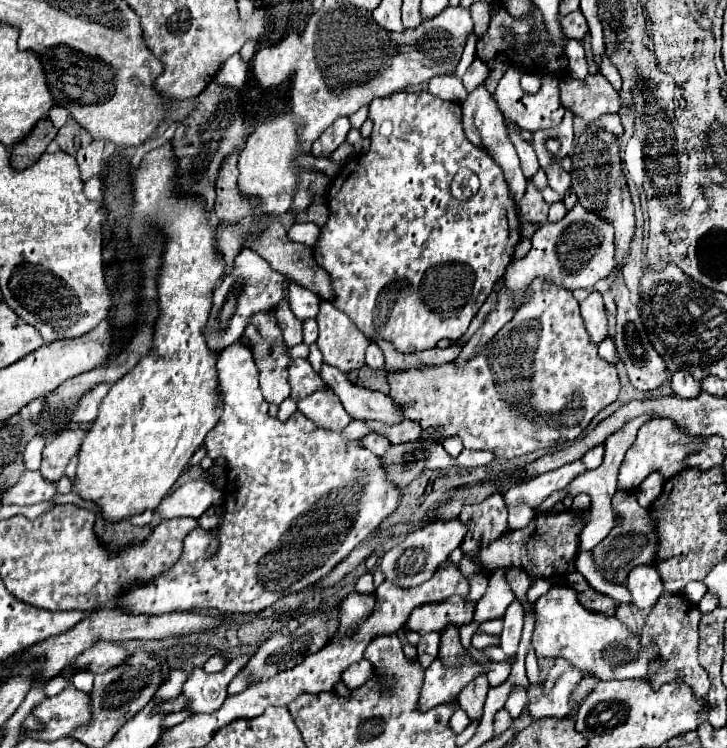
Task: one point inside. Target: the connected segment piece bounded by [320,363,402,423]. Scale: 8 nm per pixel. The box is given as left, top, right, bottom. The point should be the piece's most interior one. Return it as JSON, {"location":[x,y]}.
{"location":[361,403]}

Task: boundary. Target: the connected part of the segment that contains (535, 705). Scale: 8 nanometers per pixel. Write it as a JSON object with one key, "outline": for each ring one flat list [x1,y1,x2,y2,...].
{"outline":[[570,667,566,673,562,673,558,677,558,681,554,683,554,689,548,695,542,695,540,699,528,703,530,715,534,719,542,719,542,717,566,719,570,715,570,711,572,711,572,707,570,707,572,693,586,675,588,675,586,671]]}

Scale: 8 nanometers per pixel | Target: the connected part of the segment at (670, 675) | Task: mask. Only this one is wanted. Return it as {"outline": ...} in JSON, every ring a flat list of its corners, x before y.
{"outline":[[666,595,658,599,658,603,652,607,652,613,646,619,646,625,642,629,642,645,656,643,660,647,662,663,650,665,650,683,652,687,660,687,664,683,672,683,676,679,684,679,694,689,696,697,706,697,710,689,708,673,698,663,698,621,702,613,700,609,690,603,682,595]]}

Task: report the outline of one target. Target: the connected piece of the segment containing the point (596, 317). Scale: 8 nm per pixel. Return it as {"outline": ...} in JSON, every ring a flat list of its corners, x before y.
{"outline":[[592,291,588,295,588,299,584,299,580,303,580,315,584,319,584,325,586,325,586,331,590,335,590,341,596,345,596,343,602,343,602,339,606,339,610,333,608,333,608,319,606,319,606,309,604,309,604,303,602,303,602,295]]}

